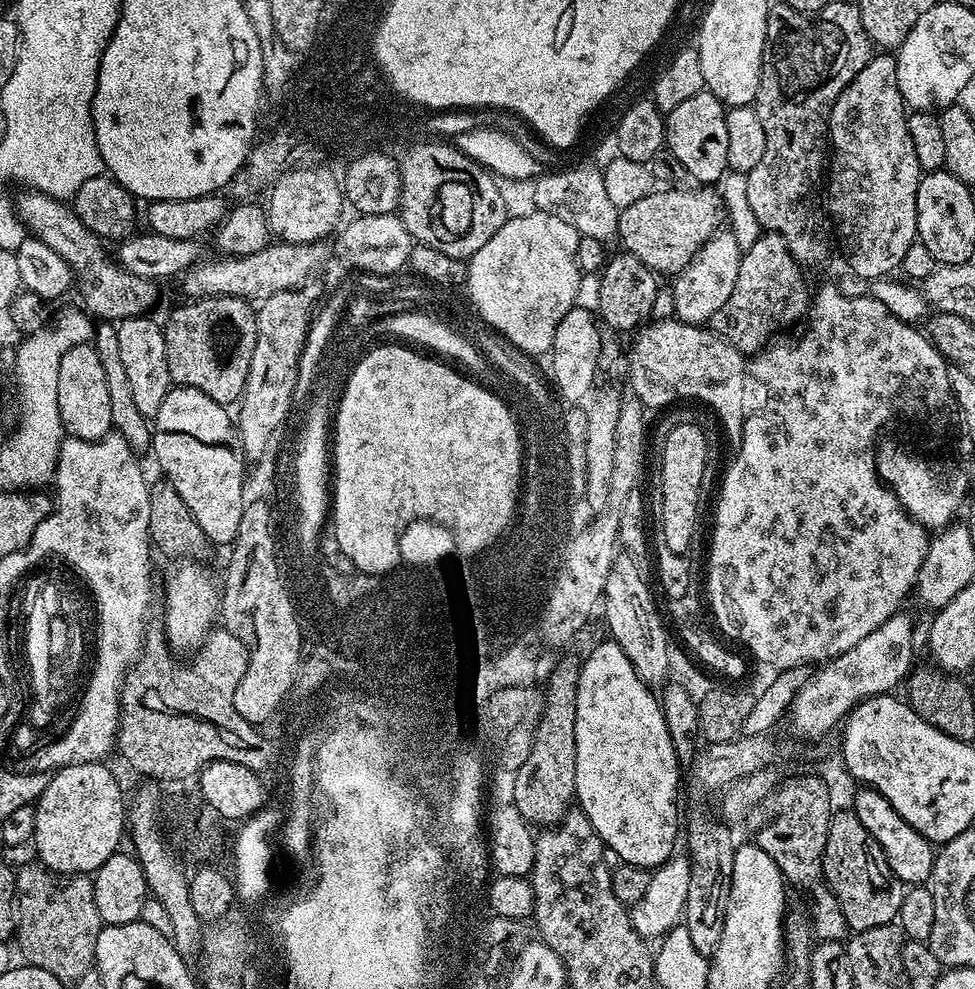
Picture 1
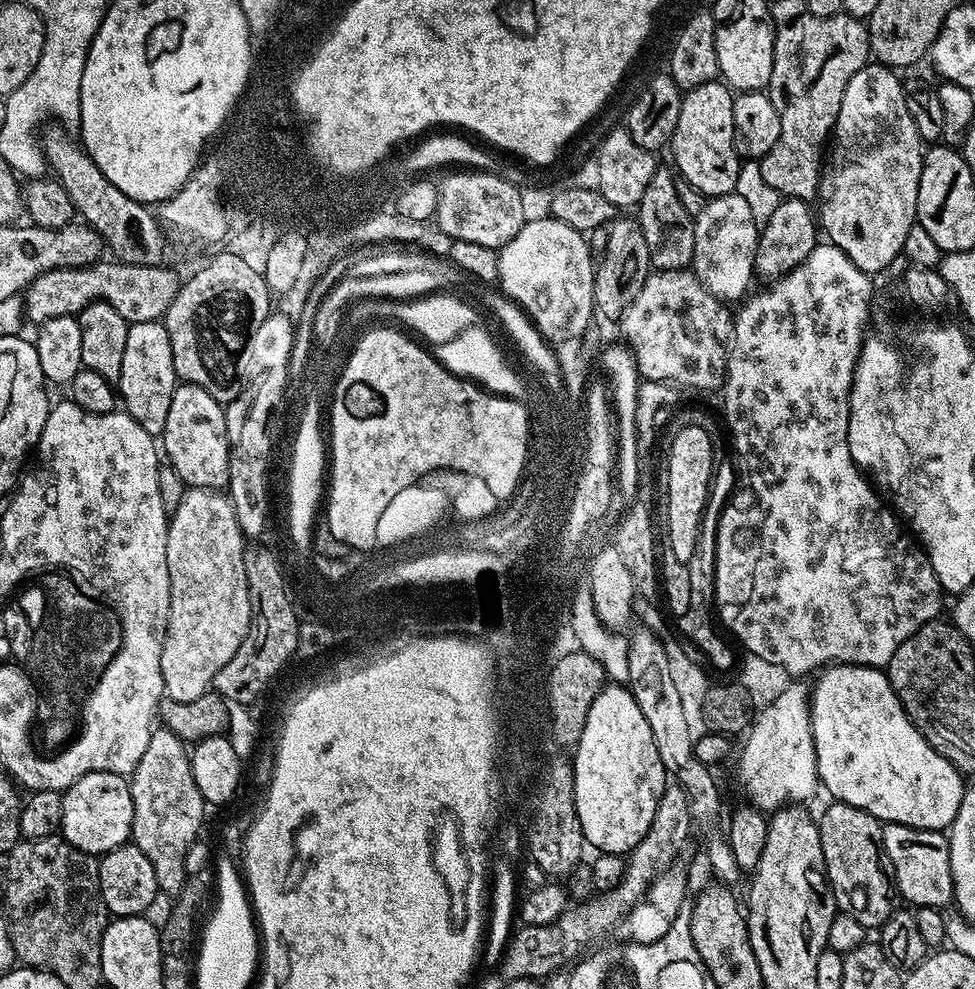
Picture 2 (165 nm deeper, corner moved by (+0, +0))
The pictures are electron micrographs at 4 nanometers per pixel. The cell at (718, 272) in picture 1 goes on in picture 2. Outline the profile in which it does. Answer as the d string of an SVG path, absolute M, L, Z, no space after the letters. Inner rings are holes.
M735 191L725 196L713 196L694 219L691 271L696 273L706 290L710 290L710 294L714 294L719 300L743 301L753 287L751 284L756 270L756 247L760 241L758 219L751 212L749 203Z

